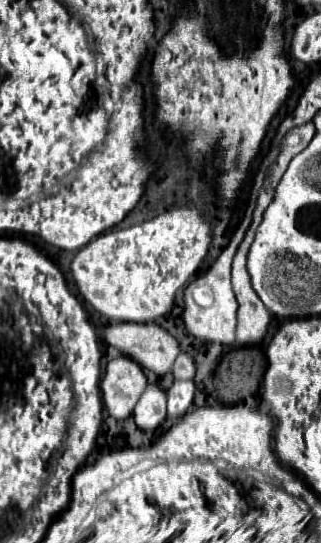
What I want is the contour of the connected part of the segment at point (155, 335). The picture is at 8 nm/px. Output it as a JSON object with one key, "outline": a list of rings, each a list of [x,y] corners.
{"outline":[[[112,323],[104,339],[156,375],[172,371],[180,343],[156,323]]]}

